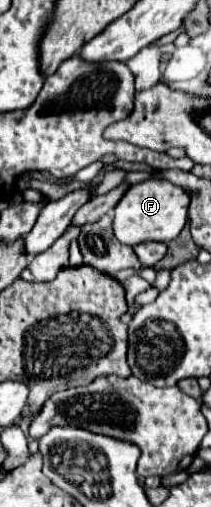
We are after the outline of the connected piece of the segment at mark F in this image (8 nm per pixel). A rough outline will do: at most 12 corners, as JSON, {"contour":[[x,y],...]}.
{"contour":[[152,177],[112,211],[124,245],[172,241],[186,225],[188,193]]}

